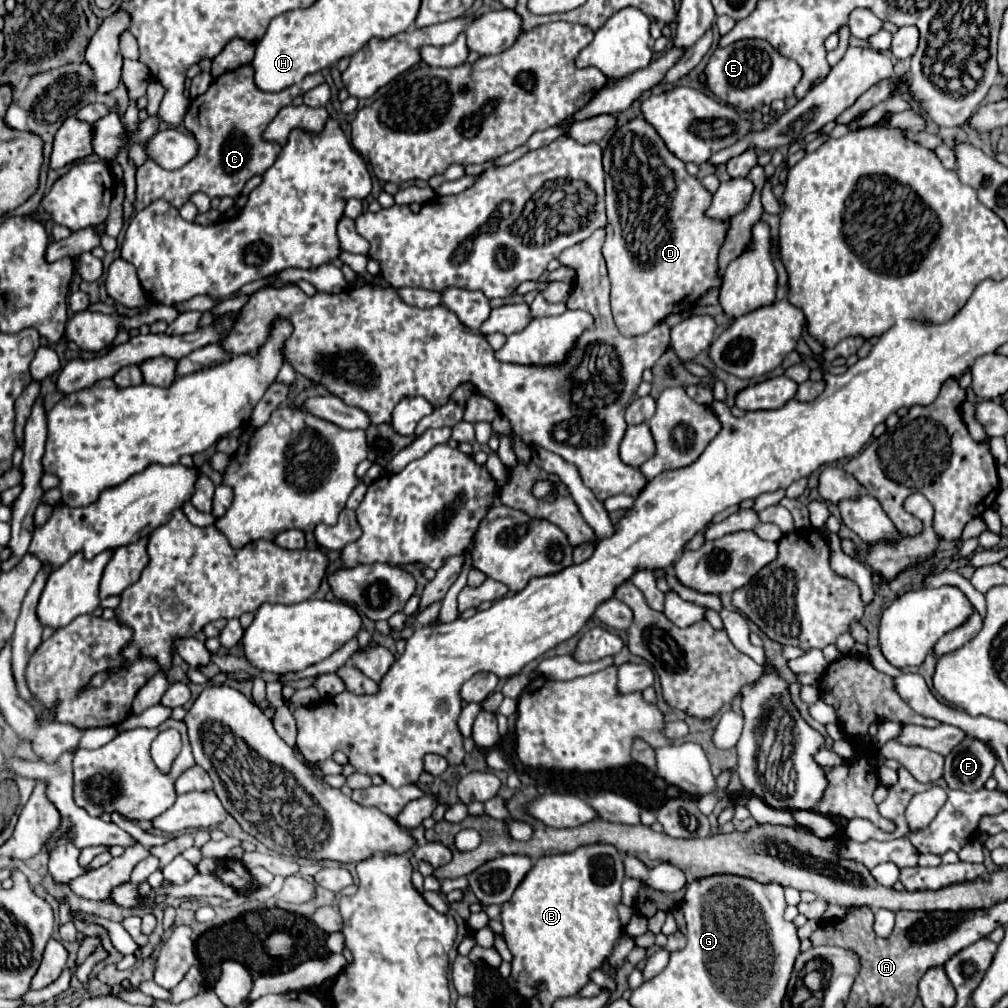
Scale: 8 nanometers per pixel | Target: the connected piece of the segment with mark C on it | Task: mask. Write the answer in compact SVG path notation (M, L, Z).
M241 66L233 72L225 72L213 80L205 94L191 100L185 120L193 120L193 136L197 140L197 156L177 170L165 170L151 158L137 168L137 200L135 210L147 208L151 202L167 200L175 208L181 208L193 192L205 192L215 196L239 196L245 182L257 174L263 174L281 152L281 144L273 144L263 138L265 128L277 116L277 112L291 104L291 100L323 82L321 72L305 76L299 84L293 84L281 92L263 92L255 86L253 66Z

